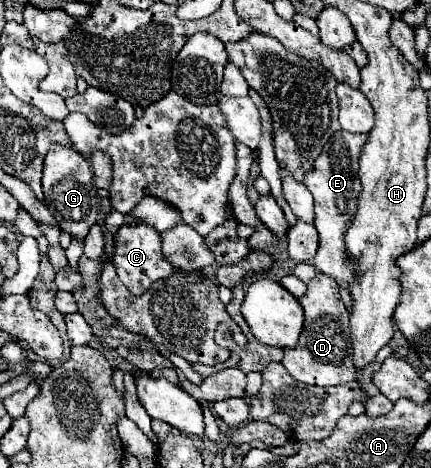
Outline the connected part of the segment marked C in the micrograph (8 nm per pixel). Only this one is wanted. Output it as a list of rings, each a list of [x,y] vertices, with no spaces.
[[[124,224],[120,228],[120,232],[116,234],[116,254],[114,254],[114,268],[122,280],[122,284],[134,294],[134,296],[142,296],[152,282],[156,280],[164,280],[168,276],[172,276],[174,272],[178,272],[176,268],[172,268],[172,264],[168,264],[162,258],[162,242],[160,242],[160,232],[156,232],[152,226],[146,224]]]

